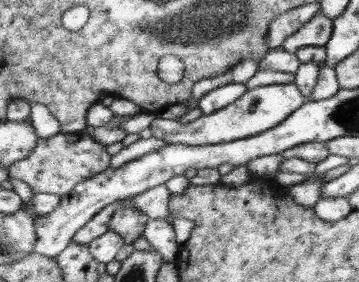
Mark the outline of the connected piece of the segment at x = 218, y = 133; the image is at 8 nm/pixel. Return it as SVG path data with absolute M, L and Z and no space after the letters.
M277 83L256 86L247 89L234 103L211 114L203 113L192 122L183 124L175 119L164 119L158 116L151 122L152 137L169 144L189 144L205 146L207 144L221 144L233 140L249 139L255 134L274 128L295 112L306 99L294 83Z

